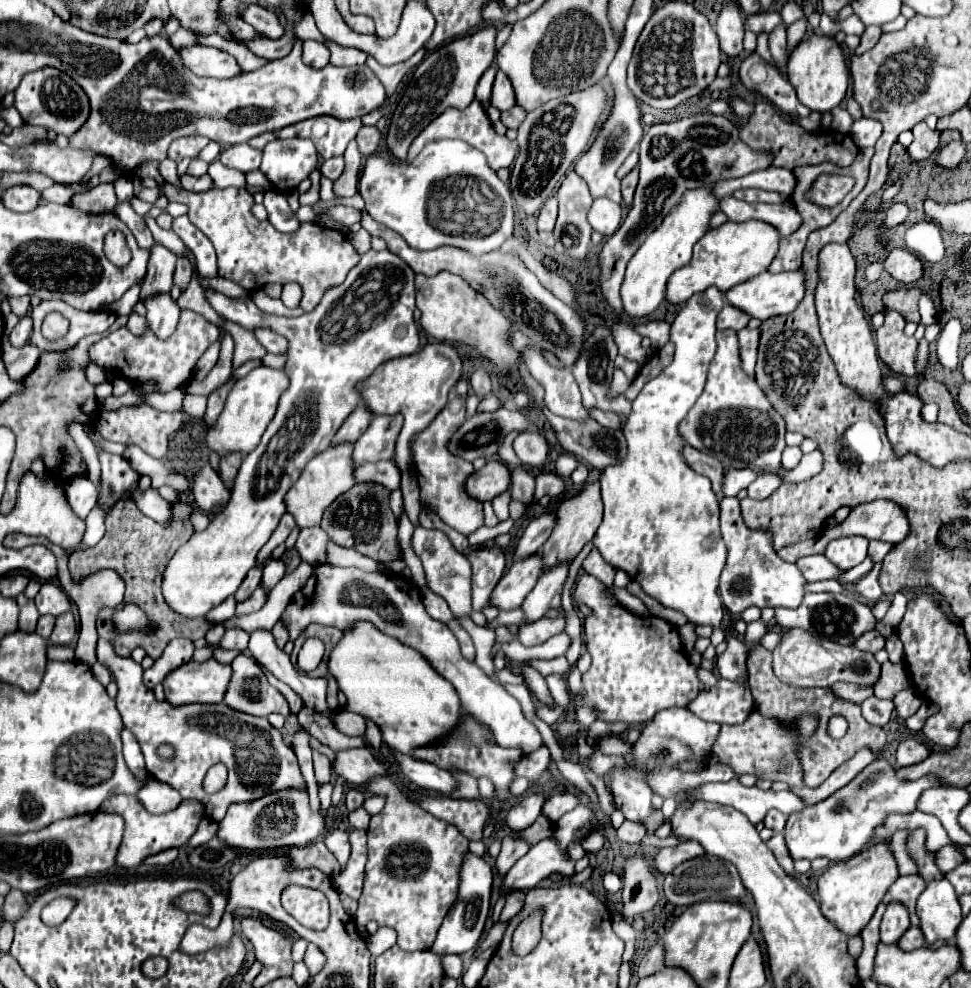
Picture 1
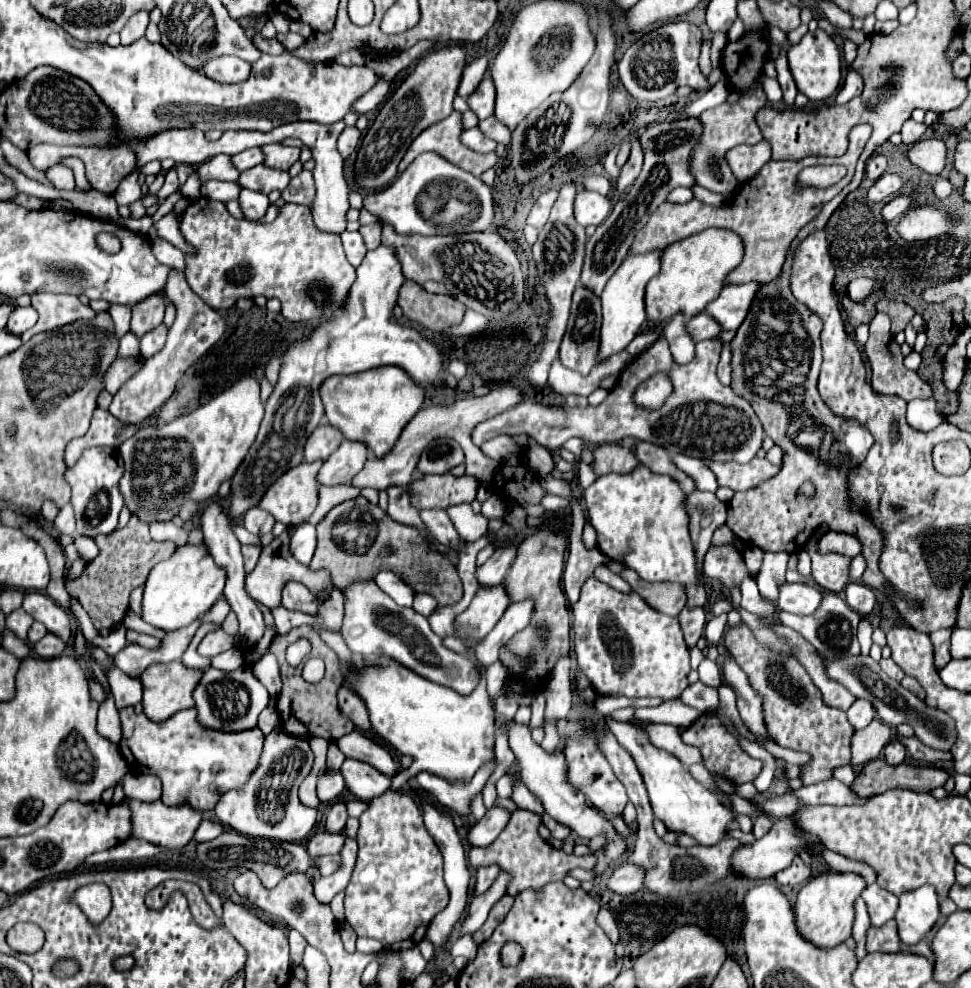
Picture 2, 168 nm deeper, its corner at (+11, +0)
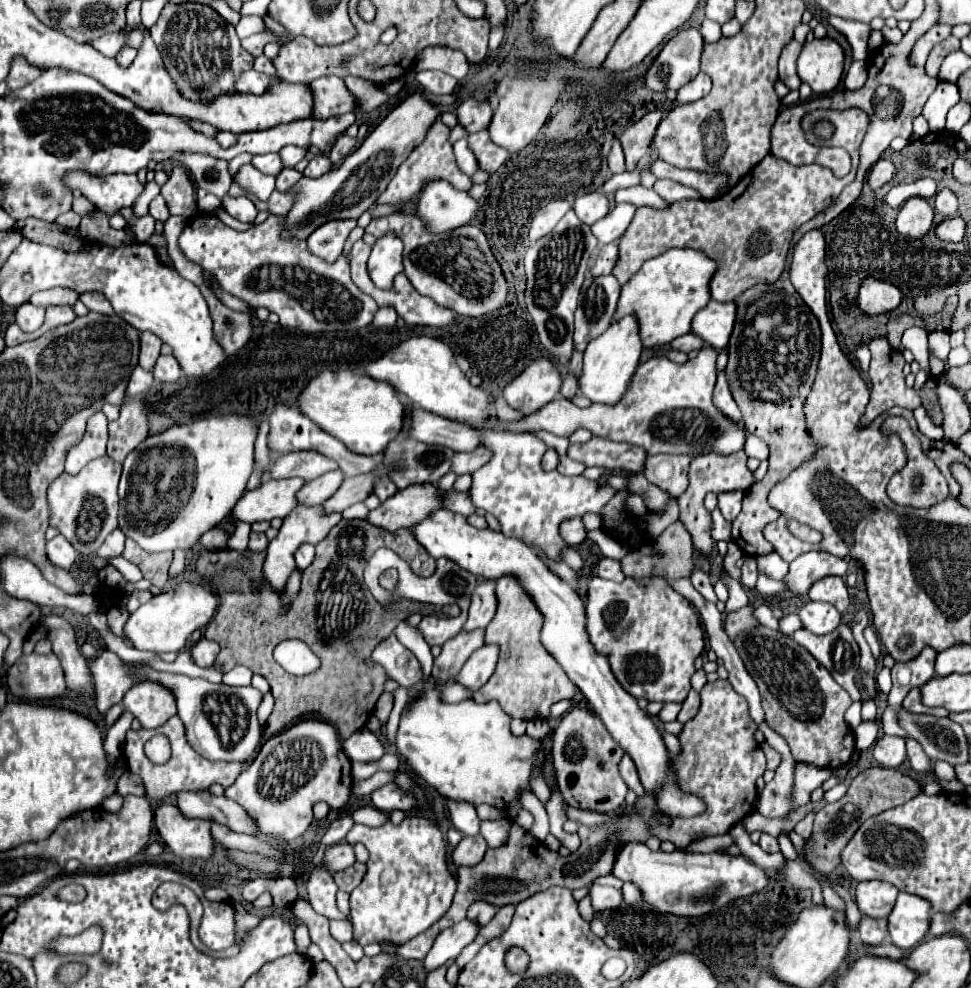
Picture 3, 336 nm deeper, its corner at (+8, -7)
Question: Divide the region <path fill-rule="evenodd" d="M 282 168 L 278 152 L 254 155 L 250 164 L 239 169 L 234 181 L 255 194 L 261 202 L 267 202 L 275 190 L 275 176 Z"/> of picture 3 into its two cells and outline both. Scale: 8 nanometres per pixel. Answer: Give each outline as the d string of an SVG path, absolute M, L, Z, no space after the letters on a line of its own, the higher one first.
M278 152L254 155L250 165L253 165L253 168L257 169L258 172L269 176L277 176L284 168Z
M243 165L239 169L239 173L234 177L234 181L238 182L240 186L252 192L261 200L261 202L267 202L270 195L275 190L275 176L264 175L264 173L258 172L253 168L253 165Z

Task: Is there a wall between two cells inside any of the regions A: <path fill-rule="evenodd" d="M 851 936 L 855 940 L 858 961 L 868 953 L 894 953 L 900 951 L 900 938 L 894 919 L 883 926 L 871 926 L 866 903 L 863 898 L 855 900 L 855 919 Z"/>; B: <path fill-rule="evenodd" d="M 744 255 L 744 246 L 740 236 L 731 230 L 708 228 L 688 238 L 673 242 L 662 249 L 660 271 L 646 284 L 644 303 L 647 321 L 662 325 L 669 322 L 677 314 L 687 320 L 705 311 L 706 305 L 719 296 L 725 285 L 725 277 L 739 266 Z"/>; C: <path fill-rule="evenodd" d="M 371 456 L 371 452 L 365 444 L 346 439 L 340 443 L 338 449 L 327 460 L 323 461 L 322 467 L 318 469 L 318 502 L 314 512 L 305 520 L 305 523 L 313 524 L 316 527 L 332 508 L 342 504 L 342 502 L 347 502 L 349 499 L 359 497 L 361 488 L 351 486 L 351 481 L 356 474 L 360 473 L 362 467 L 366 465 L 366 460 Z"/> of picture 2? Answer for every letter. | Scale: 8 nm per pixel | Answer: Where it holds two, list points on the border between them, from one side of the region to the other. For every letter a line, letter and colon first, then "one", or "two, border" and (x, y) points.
A: two, border (870, 925), (864, 935), (864, 947), (869, 952)
B: one
C: two, border (350, 483), (334, 485), (319, 485)

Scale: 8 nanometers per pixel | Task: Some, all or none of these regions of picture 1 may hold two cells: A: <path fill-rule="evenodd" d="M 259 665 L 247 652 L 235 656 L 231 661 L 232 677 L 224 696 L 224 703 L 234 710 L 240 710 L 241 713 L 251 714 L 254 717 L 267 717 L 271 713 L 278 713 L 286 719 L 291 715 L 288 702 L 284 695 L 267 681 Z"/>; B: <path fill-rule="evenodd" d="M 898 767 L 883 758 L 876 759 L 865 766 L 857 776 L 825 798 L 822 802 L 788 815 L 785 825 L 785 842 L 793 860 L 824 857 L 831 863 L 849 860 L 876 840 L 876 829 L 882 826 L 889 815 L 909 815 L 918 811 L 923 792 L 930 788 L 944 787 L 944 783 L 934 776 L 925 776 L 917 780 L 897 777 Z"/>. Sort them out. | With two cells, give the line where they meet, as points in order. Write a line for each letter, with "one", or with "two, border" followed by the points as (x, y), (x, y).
A: one
B: one

